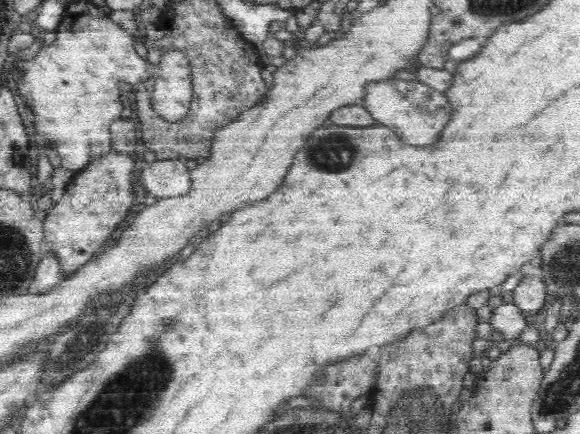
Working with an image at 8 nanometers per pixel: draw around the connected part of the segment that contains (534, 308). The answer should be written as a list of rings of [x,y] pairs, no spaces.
[[[524,275],[513,290],[513,302],[524,315],[541,314],[547,305],[547,289],[542,279]]]

